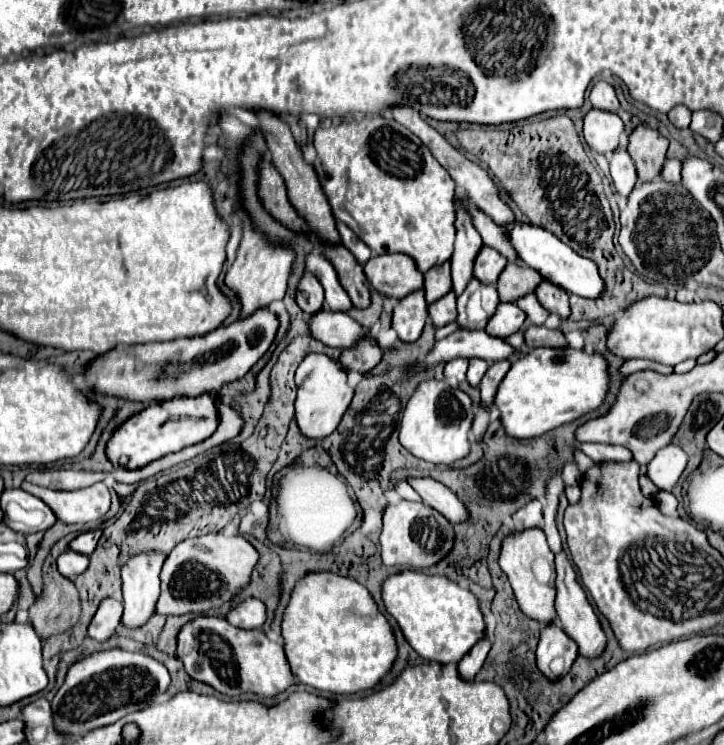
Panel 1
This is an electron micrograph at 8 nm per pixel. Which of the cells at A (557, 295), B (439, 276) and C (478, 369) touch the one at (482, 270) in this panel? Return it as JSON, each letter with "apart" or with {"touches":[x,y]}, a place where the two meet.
{"A":"apart","B":"apart","C":"apart"}

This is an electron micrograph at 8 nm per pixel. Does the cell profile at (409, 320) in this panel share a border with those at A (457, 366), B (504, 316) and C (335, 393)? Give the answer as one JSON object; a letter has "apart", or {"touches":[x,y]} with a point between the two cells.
{"A":"apart","B":"apart","C":"apart"}

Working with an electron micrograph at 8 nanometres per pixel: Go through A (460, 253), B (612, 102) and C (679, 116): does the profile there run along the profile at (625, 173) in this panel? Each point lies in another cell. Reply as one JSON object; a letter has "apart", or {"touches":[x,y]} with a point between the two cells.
{"A":"apart","B":"apart","C":"apart"}

